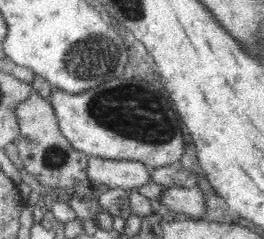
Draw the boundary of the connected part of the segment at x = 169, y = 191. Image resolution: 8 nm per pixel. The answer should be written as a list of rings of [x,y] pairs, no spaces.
[[[165,188],[160,198],[174,217],[199,219],[206,210],[206,200],[198,188]]]

